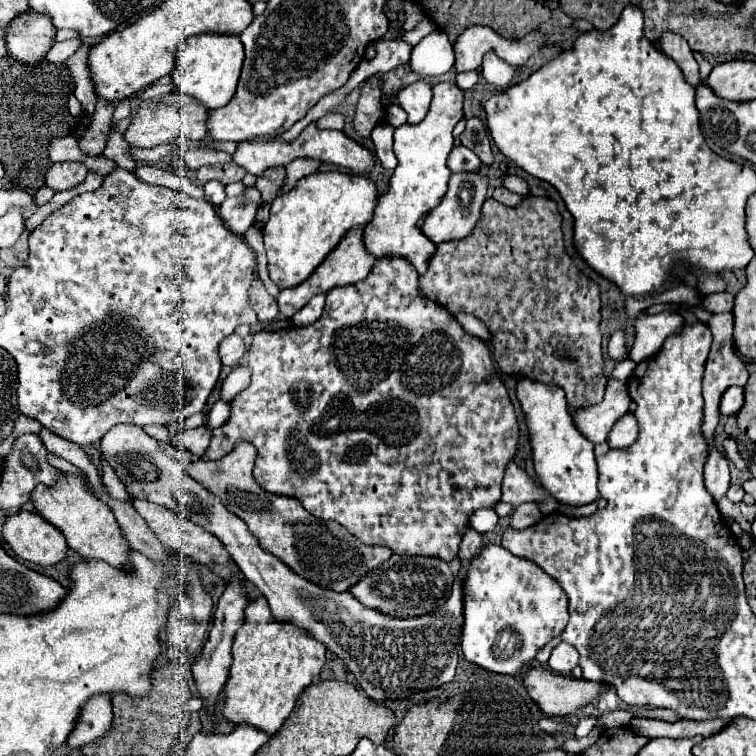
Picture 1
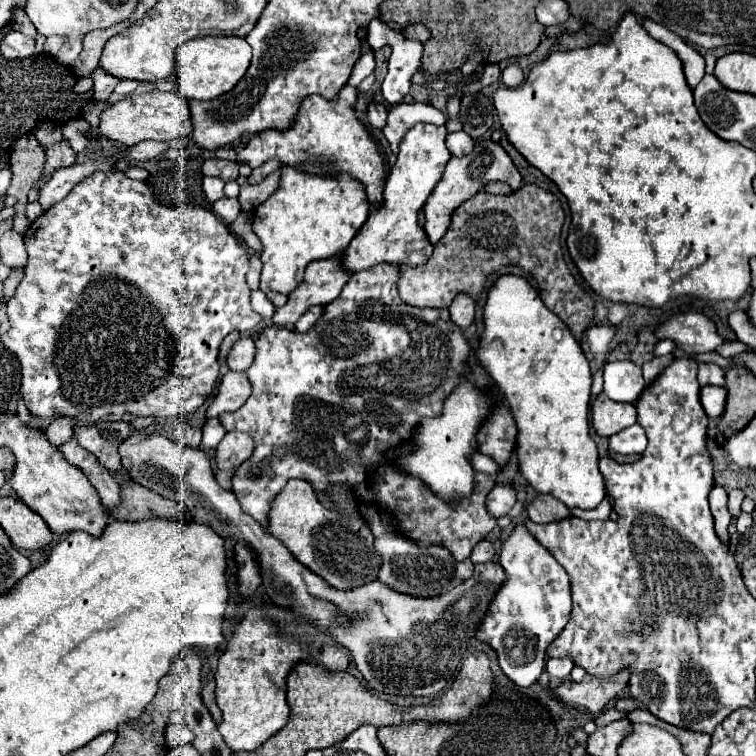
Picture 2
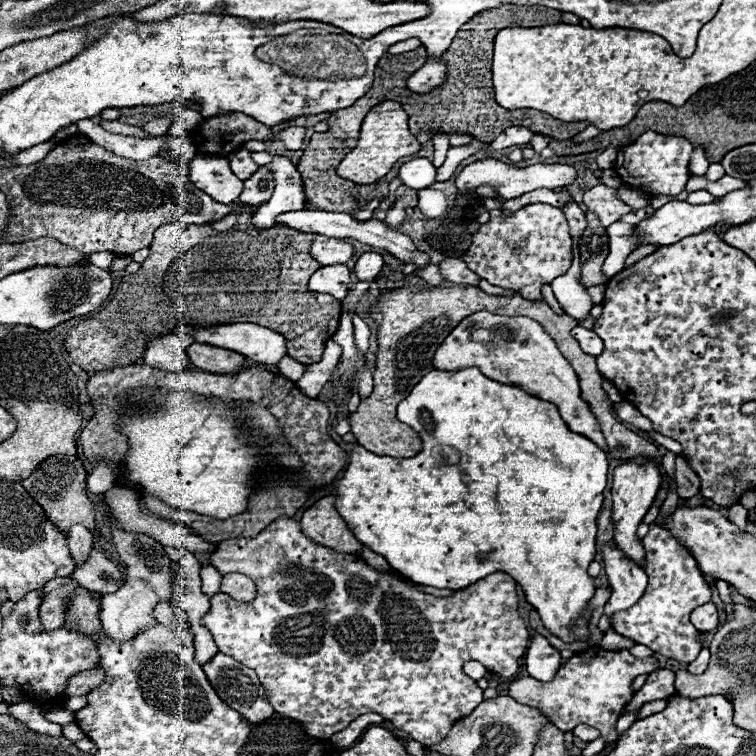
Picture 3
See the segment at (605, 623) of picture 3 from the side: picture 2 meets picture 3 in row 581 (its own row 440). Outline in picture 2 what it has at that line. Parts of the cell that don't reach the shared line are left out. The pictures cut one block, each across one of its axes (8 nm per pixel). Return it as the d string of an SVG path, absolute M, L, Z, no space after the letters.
M640 424L630 426L626 430L620 430L618 434L610 436L608 448L616 454L642 454L646 450L646 434Z

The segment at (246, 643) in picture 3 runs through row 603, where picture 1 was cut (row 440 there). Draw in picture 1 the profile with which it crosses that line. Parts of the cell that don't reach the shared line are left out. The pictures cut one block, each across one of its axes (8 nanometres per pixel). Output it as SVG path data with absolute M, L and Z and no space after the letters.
M380 258L362 282L330 290L326 294L322 318L310 326L290 326L274 332L254 332L246 364L252 372L252 382L246 392L238 394L232 400L228 422L212 432L210 446L204 452L206 460L222 458L222 454L226 454L230 446L234 446L234 442L248 440L258 450L254 480L266 492L298 498L302 506L308 506L308 510L316 518L340 522L346 530L350 530L350 534L354 534L366 544L388 546L394 554L436 556L446 562L458 556L462 538L470 528L470 516L480 508L494 508L498 504L500 482L506 464L516 454L520 432L508 390L496 374L488 344L480 338L466 334L464 328L456 322L456 318L446 314L446 310L442 310L438 304L426 302L418 296L418 272L404 258Z

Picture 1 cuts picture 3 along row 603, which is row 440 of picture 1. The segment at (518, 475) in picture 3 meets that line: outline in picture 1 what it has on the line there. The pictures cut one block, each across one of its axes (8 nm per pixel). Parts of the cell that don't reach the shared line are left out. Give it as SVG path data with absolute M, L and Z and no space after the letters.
M520 378L516 382L516 398L526 416L534 470L540 484L560 504L582 506L594 502L600 496L594 444L588 438L584 438L582 432L578 432L566 404L564 390L554 384L542 384L536 380Z

